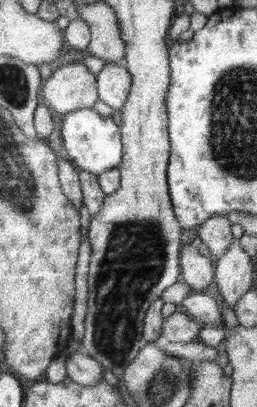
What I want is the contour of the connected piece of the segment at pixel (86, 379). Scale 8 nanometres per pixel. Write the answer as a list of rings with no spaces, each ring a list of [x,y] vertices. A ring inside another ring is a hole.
[[[82,349],[69,355],[66,362],[67,376],[84,387],[94,387],[103,379],[104,367],[99,360]]]

